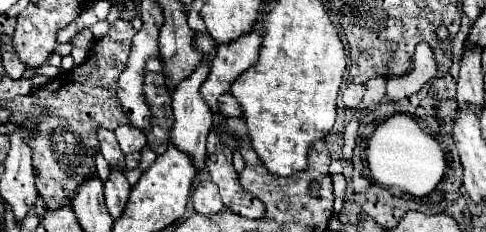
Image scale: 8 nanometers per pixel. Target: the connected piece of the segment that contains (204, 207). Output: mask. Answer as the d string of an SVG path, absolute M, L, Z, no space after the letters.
M203 182L195 188L195 192L191 194L191 200L193 200L193 208L195 212L199 214L205 214L205 216L211 216L211 214L217 214L221 208L223 208L223 202L219 198L219 190L213 182Z

